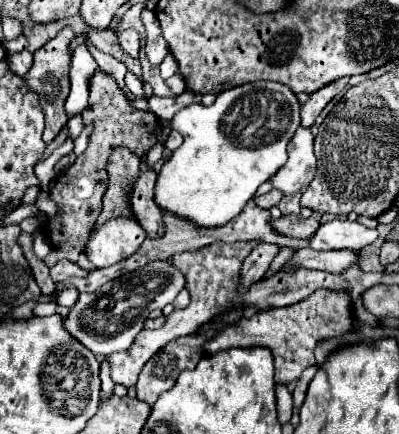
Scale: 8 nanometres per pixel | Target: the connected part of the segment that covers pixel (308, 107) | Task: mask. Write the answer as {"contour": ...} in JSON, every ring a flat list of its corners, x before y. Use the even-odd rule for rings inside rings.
{"contour":[[344,76,340,80,334,80,332,84,326,84,324,88,316,90,314,94,310,94,308,102,302,104,302,112,300,112,302,126,308,126,310,128,314,124,314,120,318,118,318,114,324,110,324,106,348,84,348,80,350,80,350,76]]}

